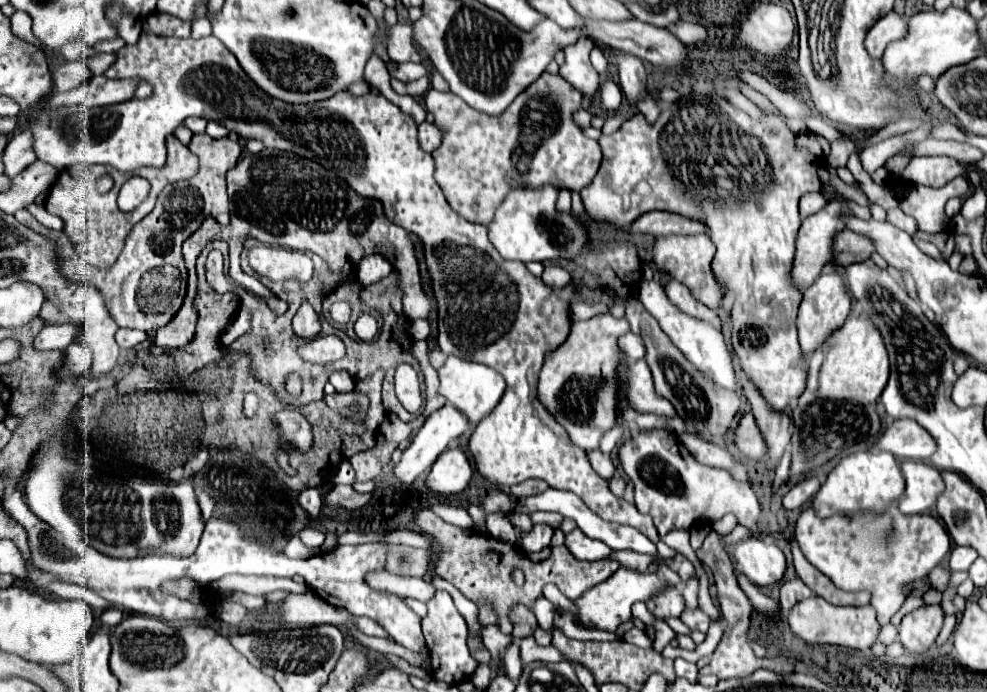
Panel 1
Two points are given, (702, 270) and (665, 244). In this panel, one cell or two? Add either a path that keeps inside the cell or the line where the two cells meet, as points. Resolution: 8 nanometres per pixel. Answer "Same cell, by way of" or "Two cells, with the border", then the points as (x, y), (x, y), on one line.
Same cell, by way of (683, 259)

